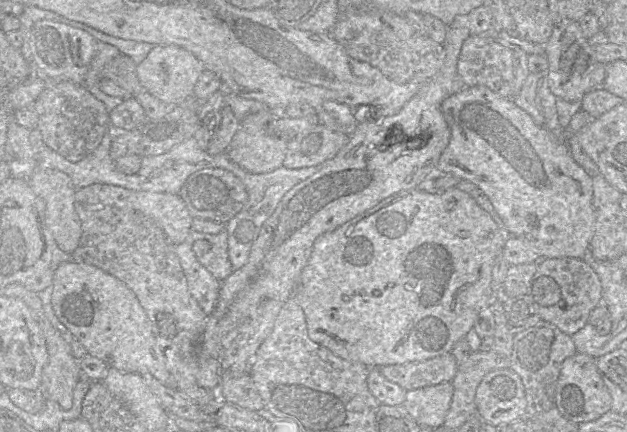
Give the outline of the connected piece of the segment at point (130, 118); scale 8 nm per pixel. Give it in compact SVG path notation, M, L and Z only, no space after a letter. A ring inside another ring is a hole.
M131 97L109 112L109 135L116 137L119 133L138 129L148 122L143 106L135 97Z

